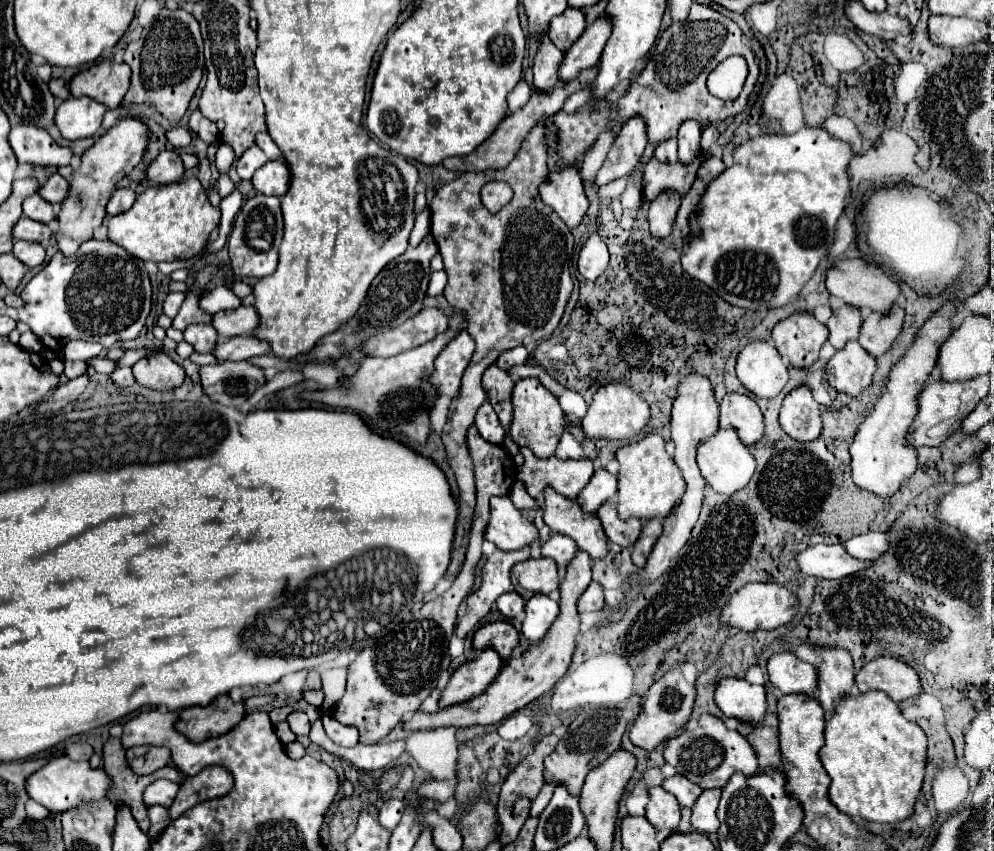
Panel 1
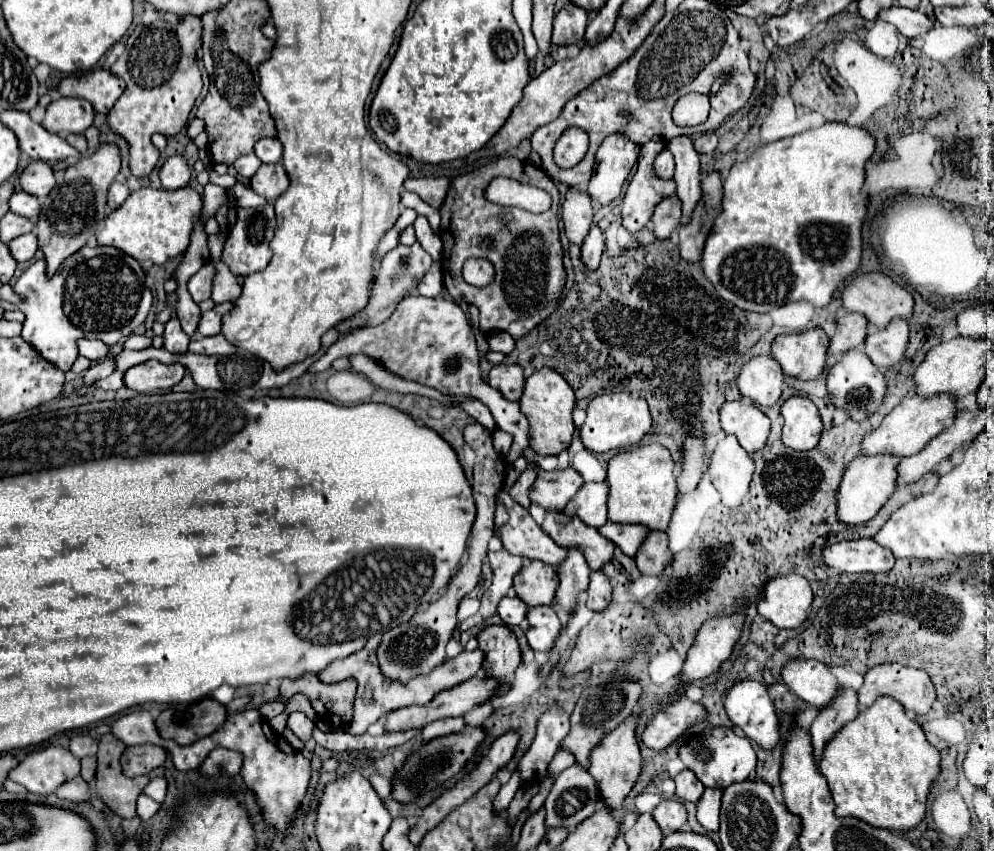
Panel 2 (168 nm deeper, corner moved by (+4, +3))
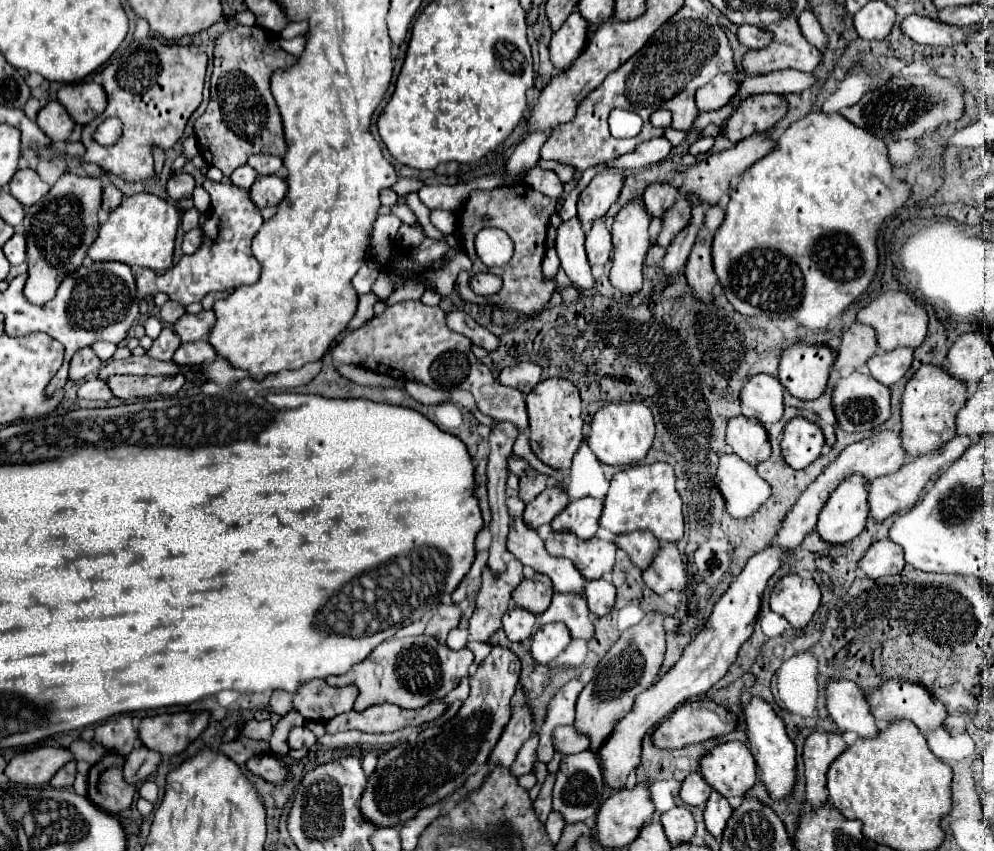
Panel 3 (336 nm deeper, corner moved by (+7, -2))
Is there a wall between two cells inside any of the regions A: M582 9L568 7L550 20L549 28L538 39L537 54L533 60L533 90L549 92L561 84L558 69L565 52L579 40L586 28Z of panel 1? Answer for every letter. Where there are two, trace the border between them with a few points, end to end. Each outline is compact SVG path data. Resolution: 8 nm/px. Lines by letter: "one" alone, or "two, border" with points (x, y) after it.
A: two, border (549, 28), (549, 38), (563, 53)

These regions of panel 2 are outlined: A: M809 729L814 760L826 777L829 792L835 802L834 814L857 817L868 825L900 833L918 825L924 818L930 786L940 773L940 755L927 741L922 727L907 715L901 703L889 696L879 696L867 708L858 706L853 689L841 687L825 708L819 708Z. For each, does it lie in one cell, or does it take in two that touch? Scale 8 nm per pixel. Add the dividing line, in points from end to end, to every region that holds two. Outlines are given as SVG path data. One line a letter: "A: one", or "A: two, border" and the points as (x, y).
A: two, border (860, 708), (855, 716), (824, 745), (819, 762)

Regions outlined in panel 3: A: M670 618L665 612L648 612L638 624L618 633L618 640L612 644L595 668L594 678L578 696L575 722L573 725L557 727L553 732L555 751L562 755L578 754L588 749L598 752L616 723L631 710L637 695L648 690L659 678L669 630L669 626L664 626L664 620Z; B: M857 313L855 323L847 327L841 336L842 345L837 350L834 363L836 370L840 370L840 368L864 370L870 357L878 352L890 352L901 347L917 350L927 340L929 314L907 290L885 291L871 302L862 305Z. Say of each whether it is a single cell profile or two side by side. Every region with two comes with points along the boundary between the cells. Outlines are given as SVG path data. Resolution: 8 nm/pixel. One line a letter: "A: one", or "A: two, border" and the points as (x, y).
A: two, border (573, 725), (589, 737), (589, 748)
B: two, border (856, 321), (869, 325), (874, 330), (876, 346), (879, 351)

